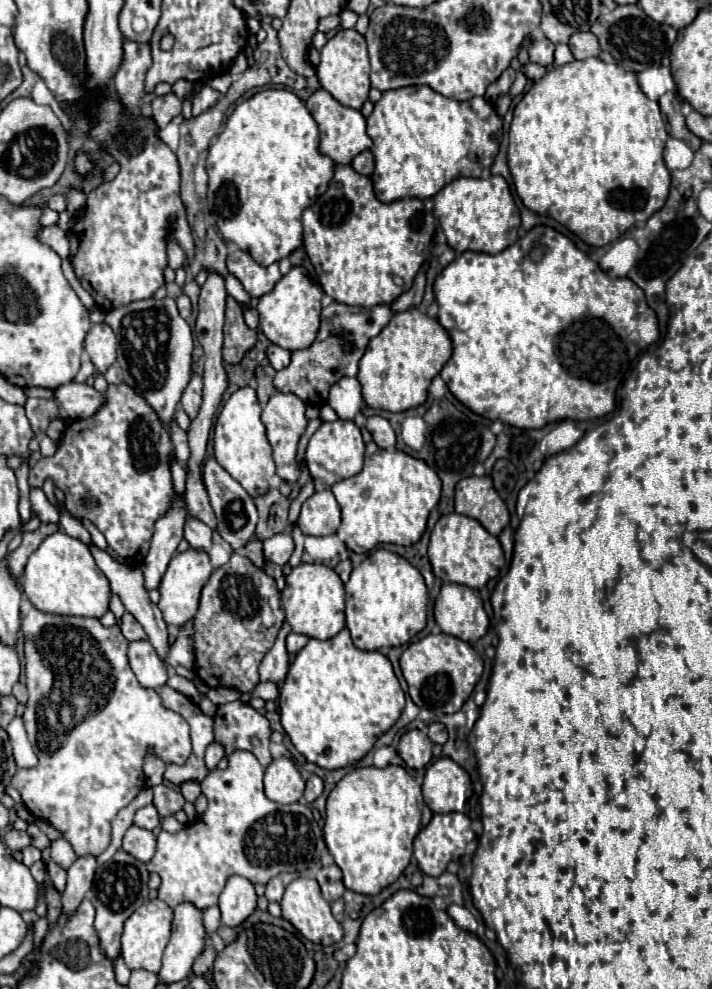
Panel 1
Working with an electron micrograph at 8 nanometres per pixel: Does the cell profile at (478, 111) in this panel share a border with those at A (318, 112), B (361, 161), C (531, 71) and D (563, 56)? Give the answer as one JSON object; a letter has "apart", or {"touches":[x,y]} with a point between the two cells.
{"A":{"touches":[368,134]},"B":{"touches":[373,162]},"C":"apart","D":"apart"}

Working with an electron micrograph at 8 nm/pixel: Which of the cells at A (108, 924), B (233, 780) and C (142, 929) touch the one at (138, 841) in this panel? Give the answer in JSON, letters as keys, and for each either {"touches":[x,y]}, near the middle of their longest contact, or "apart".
{"A":{"touches":[133,856]},"B":{"touches":[155,850]},"C":"apart"}

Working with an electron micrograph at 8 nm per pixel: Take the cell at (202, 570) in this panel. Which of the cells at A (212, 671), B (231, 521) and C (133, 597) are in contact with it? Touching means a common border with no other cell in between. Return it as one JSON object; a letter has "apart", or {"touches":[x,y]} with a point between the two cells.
{"A":{"touches":[200,594]},"B":"apart","C":{"touches":[162,614]}}

